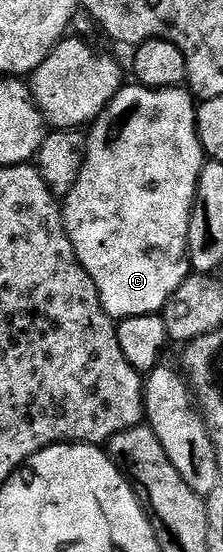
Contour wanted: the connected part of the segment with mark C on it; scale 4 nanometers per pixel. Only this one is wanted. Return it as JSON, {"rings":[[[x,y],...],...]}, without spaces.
{"rings":[[[124,84],[114,94],[114,98],[94,119],[85,137],[85,150],[82,155],[82,166],[76,176],[71,190],[61,199],[62,219],[68,232],[68,240],[72,240],[72,248],[88,276],[92,276],[92,284],[96,284],[96,292],[100,296],[100,304],[104,312],[115,320],[141,314],[156,314],[161,311],[163,304],[180,288],[180,284],[191,273],[190,258],[186,255],[188,240],[188,224],[190,209],[194,203],[196,180],[200,176],[200,168],[204,161],[202,141],[198,138],[198,111],[195,95],[191,94],[185,85],[180,86],[139,86]]]}

